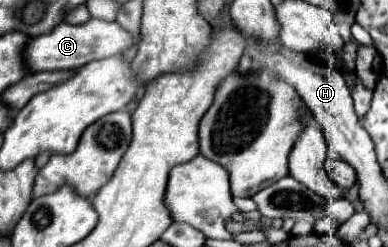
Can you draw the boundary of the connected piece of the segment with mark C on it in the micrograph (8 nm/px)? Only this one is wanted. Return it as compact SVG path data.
M92 18L80 26L62 22L52 32L30 38L30 42L24 50L24 60L32 72L68 70L68 68L80 68L92 60L102 60L102 58L110 58L116 54L124 54L128 48L136 46L138 42L140 42L140 34L136 36L136 34L124 30L118 22L104 22L104 20L96 20L96 18Z

